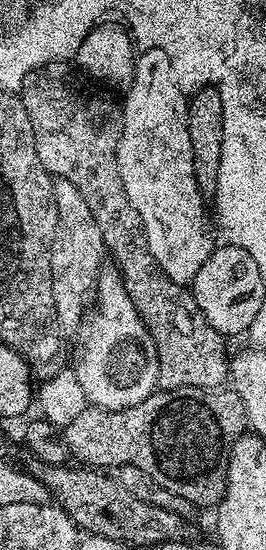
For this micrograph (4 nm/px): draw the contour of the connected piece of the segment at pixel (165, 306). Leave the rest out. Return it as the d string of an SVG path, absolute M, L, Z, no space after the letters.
M51 61L39 65L22 79L18 96L26 107L26 115L30 115L38 159L53 178L69 181L90 207L101 229L107 256L116 260L113 262L124 278L124 289L154 339L163 380L180 387L221 388L230 377L230 352L224 346L226 338L206 323L206 315L202 315L193 299L191 288L174 283L160 270L154 255L150 255L142 219L122 187L116 158L121 110L87 93L76 82L71 68L71 64Z

